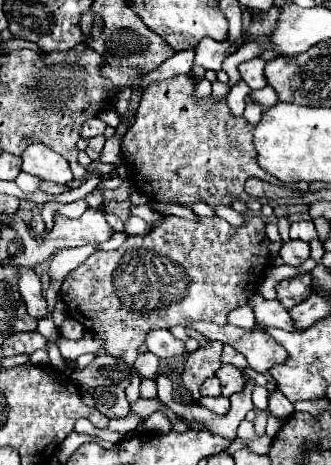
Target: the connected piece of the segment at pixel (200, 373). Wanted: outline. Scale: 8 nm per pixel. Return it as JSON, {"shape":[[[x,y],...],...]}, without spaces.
{"shape":[[[210,341],[206,347],[196,349],[194,353],[190,353],[186,357],[182,381],[184,381],[184,387],[188,389],[188,393],[192,395],[192,401],[200,399],[200,385],[204,383],[204,379],[214,377],[214,373],[222,367],[222,363],[220,363],[222,347],[224,347],[224,343]]]}

